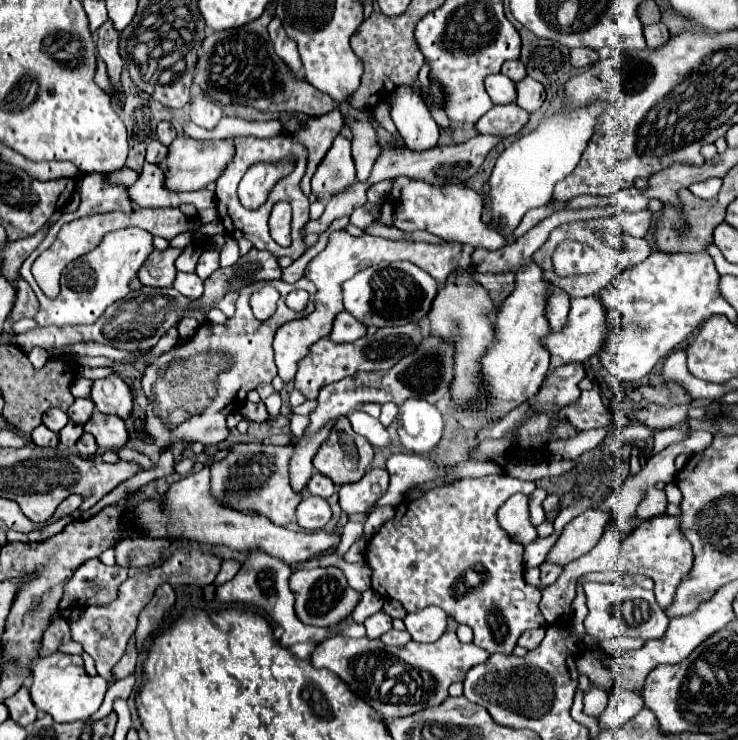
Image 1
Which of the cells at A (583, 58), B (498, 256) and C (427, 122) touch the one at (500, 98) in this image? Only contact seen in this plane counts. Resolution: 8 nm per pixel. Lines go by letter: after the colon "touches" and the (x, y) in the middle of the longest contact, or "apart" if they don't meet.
A: apart
B: apart
C: apart

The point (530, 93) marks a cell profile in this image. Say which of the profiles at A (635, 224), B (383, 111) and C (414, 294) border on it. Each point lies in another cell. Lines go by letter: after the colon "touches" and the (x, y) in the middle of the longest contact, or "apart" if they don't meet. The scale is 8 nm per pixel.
A: apart
B: apart
C: apart

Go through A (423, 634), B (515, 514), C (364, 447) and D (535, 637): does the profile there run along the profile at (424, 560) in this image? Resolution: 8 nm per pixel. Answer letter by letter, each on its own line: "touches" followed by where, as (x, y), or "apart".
A: touches (428, 606)
B: touches (502, 526)
C: apart
D: touches (526, 630)

